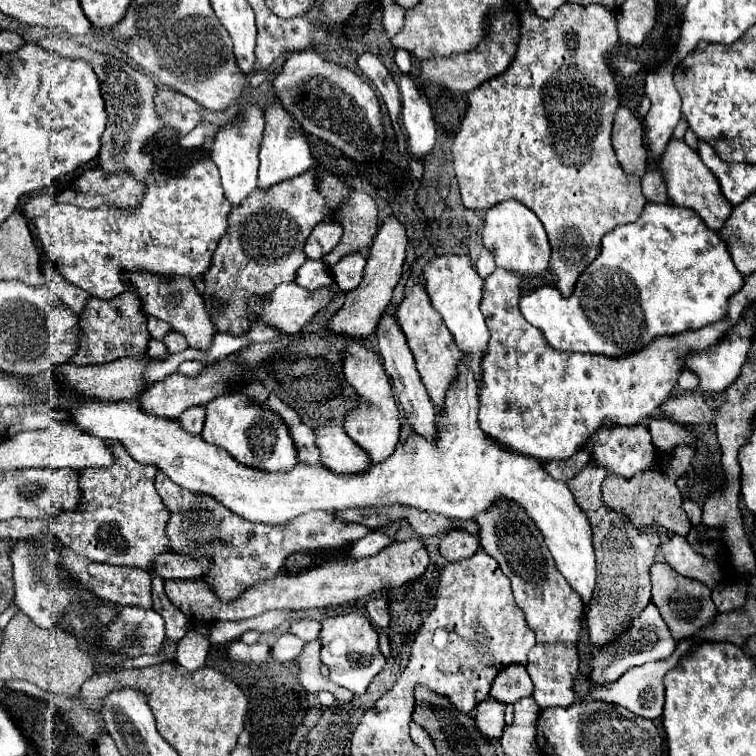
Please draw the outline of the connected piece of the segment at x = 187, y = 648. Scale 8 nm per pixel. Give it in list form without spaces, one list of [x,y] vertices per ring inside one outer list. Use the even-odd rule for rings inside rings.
[[[189,631],[179,643],[177,643],[177,653],[175,653],[175,661],[185,667],[187,671],[195,671],[201,669],[205,665],[209,653],[209,643],[203,635],[197,635],[197,631]]]

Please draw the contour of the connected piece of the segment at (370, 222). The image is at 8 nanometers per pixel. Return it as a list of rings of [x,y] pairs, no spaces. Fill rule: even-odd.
[[[353,191],[341,207],[339,225],[345,229],[335,251],[323,257],[323,263],[333,267],[343,255],[369,247],[377,235],[377,203],[363,191]]]

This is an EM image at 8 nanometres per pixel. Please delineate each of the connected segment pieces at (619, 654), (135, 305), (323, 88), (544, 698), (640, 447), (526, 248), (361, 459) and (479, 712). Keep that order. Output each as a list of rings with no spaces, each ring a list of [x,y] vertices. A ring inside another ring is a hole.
[[[649,603],[645,607],[645,611],[641,611],[641,615],[635,615],[635,619],[631,621],[631,627],[623,635],[613,639],[611,645],[607,643],[597,653],[593,653],[593,657],[591,657],[591,667],[593,667],[591,683],[595,687],[609,685],[609,683],[617,681],[627,669],[631,669],[635,665],[643,665],[647,661],[659,661],[659,659],[673,655],[675,647],[677,647],[677,643],[671,637],[661,613],[657,611],[657,607],[653,603]]]
[[[125,291],[109,301],[101,301],[97,297],[89,297],[83,313],[79,315],[79,349],[73,355],[73,363],[77,365],[99,365],[109,363],[121,357],[142,358],[147,355],[151,335],[145,327],[147,317],[141,311],[141,301],[135,291]]]
[[[315,51],[291,53],[271,85],[275,97],[281,99],[285,109],[299,121],[305,133],[315,135],[351,161],[379,161],[385,127],[381,121],[381,105],[373,87],[363,81],[355,71],[329,63]]]
[[[549,643],[549,645],[535,645],[529,651],[527,671],[529,671],[529,677],[531,677],[533,685],[535,685],[533,699],[537,701],[537,705],[541,709],[547,709],[547,707],[569,707],[575,701],[573,679],[577,675],[577,667],[579,667],[579,657],[577,657],[577,649],[573,645]]]
[[[633,425],[633,427],[613,427],[597,431],[589,443],[585,445],[585,451],[599,463],[609,469],[609,475],[617,475],[623,479],[631,479],[639,471],[651,469],[657,463],[657,449],[651,445],[651,433],[643,425]]]
[[[507,199],[487,209],[483,221],[483,245],[495,251],[495,261],[499,267],[519,271],[523,277],[537,275],[537,271],[545,271],[549,265],[551,247],[547,241],[547,233],[539,221],[539,217],[521,201]]]
[[[317,427],[317,445],[321,451],[321,461],[327,469],[335,473],[363,473],[373,461],[349,435],[343,427]]]
[[[485,699],[475,707],[473,719],[475,719],[477,731],[483,735],[483,739],[487,739],[487,743],[501,739],[501,731],[505,727],[503,711],[505,711],[505,705],[495,703],[493,699]]]

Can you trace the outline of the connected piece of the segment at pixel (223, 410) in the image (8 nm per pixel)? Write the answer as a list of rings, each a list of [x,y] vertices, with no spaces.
[[[219,395],[205,405],[207,417],[201,431],[203,441],[223,447],[233,459],[259,471],[291,471],[297,463],[297,451],[285,423],[269,409],[249,407],[245,395]]]

